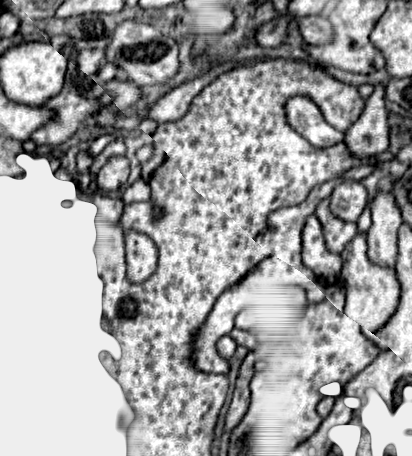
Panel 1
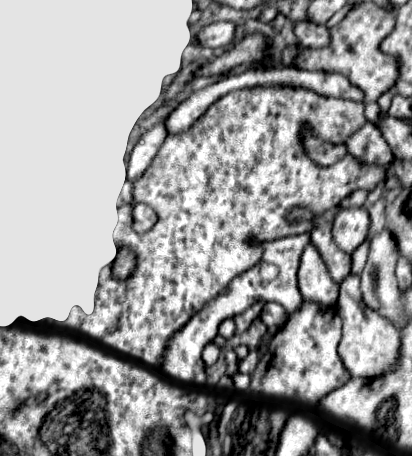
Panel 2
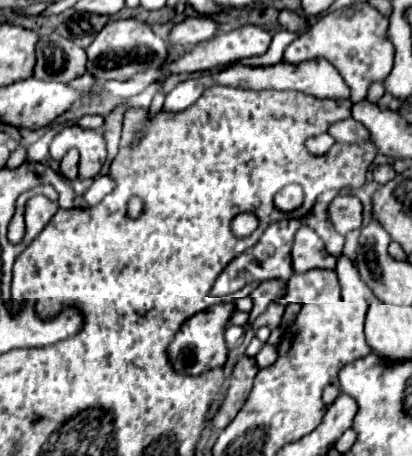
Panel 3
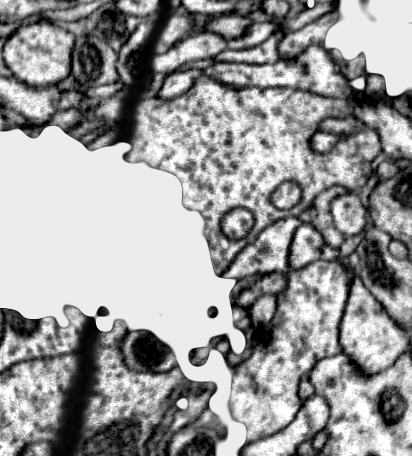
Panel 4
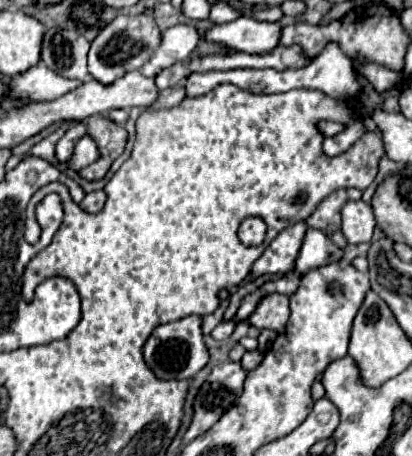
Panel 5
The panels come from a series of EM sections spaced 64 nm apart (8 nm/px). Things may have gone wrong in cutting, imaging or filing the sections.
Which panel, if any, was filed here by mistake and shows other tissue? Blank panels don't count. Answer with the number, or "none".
none

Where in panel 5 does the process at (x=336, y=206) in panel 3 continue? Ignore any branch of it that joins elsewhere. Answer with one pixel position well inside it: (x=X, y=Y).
(x=359, y=221)

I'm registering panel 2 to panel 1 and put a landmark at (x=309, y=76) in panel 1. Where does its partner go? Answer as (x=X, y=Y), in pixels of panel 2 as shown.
(x=314, y=91)

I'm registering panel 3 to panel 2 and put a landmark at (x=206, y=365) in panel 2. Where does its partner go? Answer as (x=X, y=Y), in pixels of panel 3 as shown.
(x=229, y=346)

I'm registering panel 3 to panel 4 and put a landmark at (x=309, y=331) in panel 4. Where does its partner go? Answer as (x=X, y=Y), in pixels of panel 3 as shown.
(x=335, y=334)

